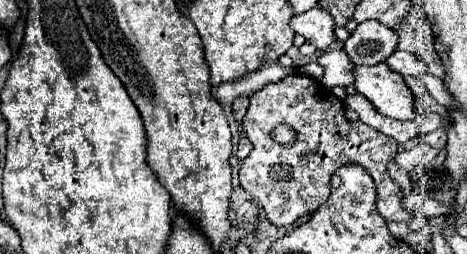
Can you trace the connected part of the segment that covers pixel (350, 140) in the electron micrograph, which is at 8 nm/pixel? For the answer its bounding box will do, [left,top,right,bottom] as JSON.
[239,75,421,227]

